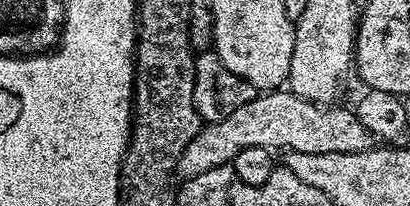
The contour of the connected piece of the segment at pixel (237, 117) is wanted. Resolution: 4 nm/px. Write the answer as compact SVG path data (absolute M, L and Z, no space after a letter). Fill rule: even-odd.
M290 89L256 94L253 101L229 113L225 121L200 126L197 137L189 141L185 153L179 158L178 178L186 181L201 173L209 173L209 169L228 166L241 149L250 147L283 147L301 153L361 153L376 146L376 136L361 125L350 106L335 106L313 103L294 95Z

